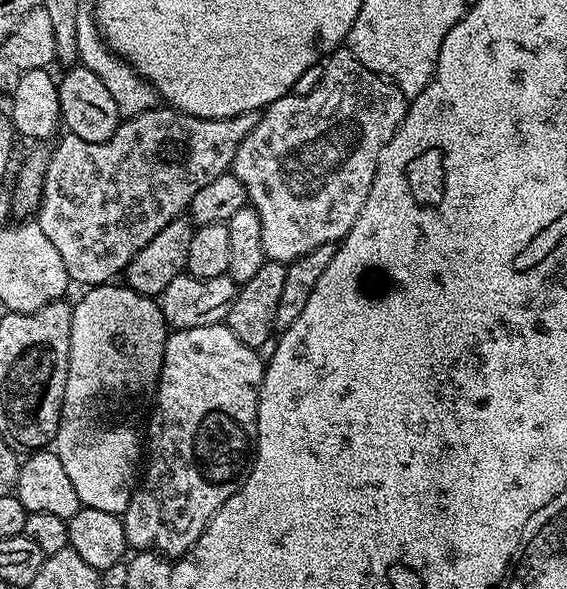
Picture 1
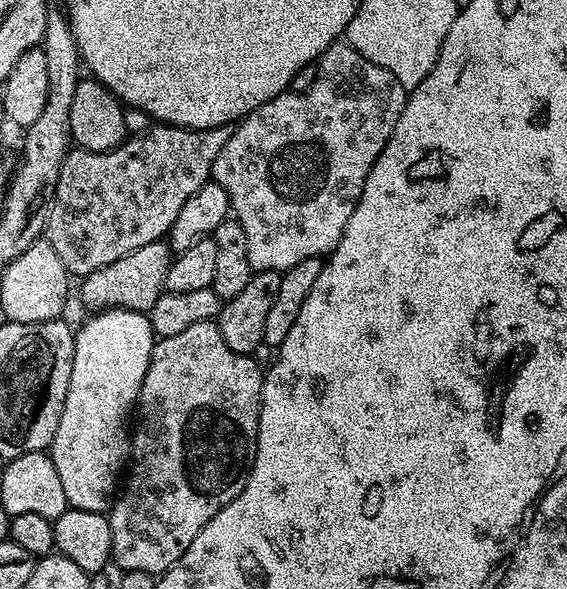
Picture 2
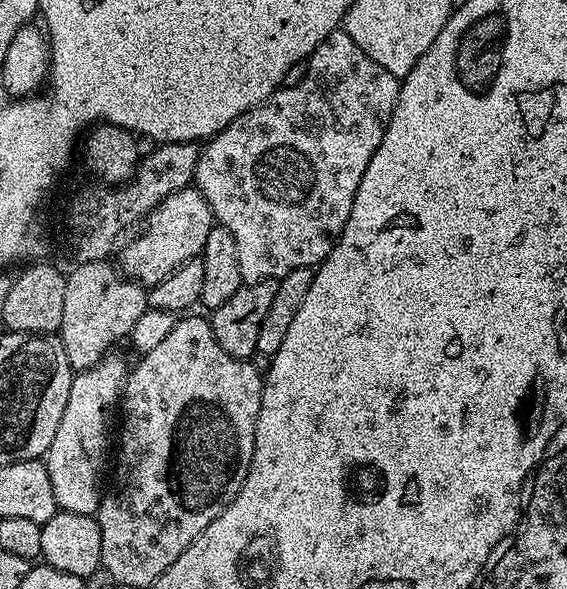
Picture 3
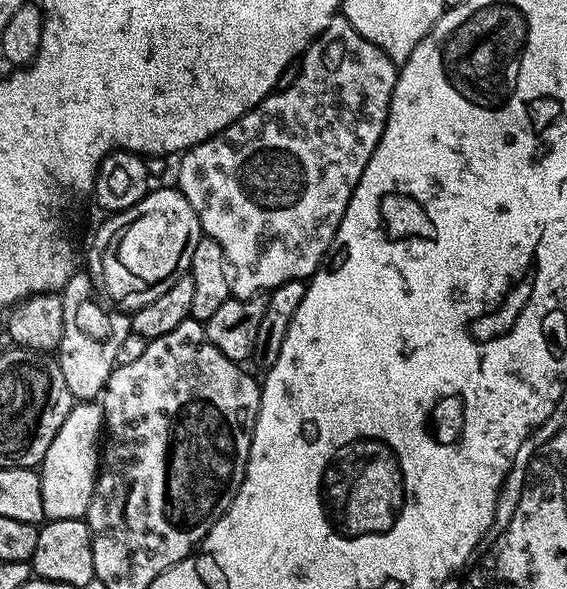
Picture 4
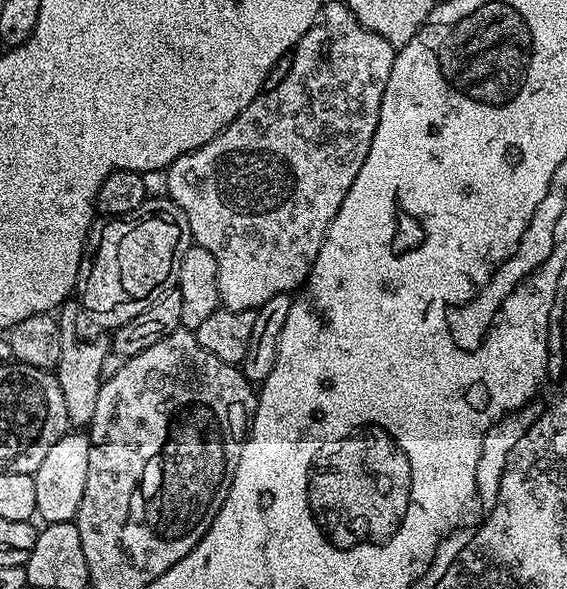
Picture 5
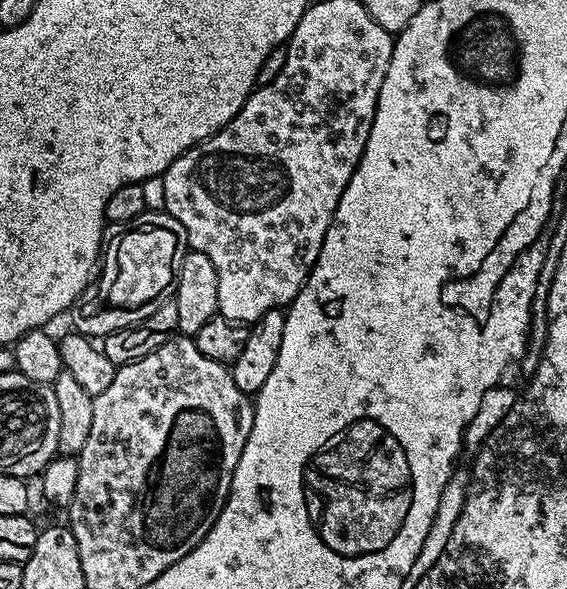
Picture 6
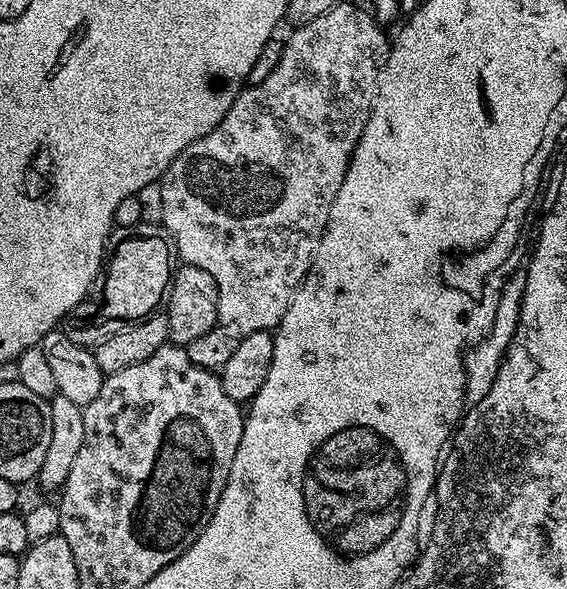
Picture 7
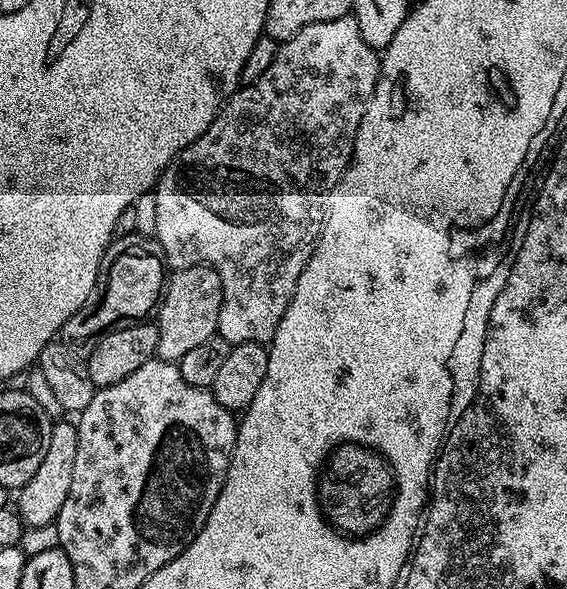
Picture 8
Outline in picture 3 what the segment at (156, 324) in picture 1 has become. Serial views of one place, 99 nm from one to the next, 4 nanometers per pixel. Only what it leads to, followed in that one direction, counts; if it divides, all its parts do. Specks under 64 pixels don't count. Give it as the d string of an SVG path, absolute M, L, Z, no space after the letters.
M105 355L92 367L73 375L70 398L66 402L66 410L62 410L62 422L58 422L54 442L50 442L48 447L46 463L50 486L54 486L57 509L65 512L95 516L100 508L100 471L108 456L108 423L112 420L112 411L115 408L117 411L130 371L122 357L112 355Z

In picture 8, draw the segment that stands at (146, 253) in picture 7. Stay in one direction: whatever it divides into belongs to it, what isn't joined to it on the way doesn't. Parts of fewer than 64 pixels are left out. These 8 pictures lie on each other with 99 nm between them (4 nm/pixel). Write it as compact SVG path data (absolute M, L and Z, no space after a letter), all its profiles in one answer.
M139 234L116 236L104 252L90 298L62 325L59 343L76 356L87 358L106 334L145 323L157 311L165 291L166 265L160 243Z

